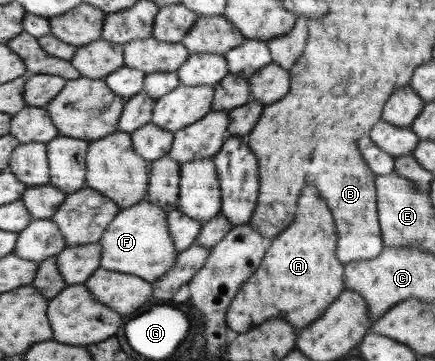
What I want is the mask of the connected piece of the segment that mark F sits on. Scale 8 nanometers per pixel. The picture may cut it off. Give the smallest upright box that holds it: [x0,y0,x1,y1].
[98,200,178,283]

